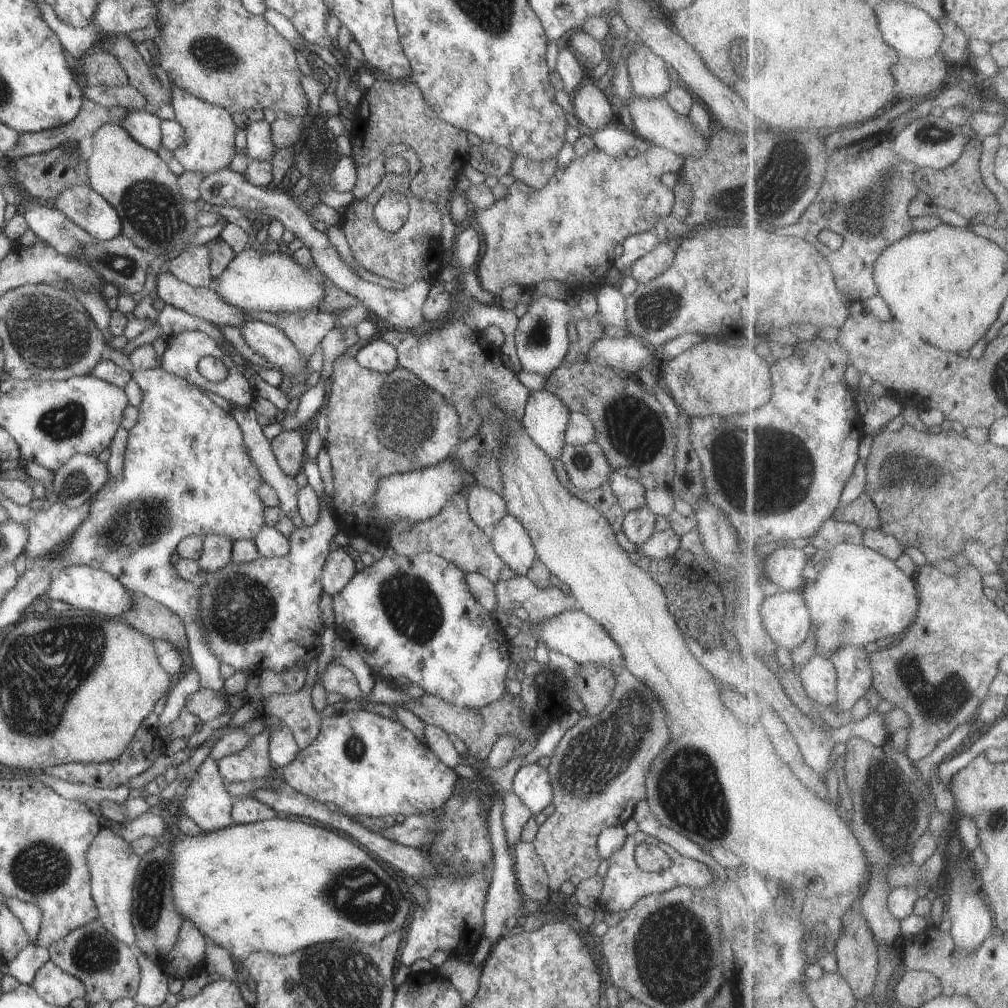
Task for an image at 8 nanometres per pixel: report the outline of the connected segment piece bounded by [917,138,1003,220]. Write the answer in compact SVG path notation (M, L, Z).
M981 138L970 140L967 144L962 158L948 168L935 169L922 167L917 172L917 183L922 192L928 192L936 204L946 206L950 210L960 212L962 216L976 218L978 214L984 214L987 217L1000 215L1003 206L999 201L998 195L988 186L983 175L983 154L984 143Z

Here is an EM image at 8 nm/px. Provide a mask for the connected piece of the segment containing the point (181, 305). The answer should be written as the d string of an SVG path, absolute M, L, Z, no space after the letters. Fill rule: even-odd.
M164 269L156 274L155 291L166 305L172 305L218 327L240 326L244 321L248 321L242 309L228 304L215 290L193 287Z

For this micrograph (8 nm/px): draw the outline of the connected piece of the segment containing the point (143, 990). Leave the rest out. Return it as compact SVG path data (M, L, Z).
M136 952L141 979L136 1002L145 1007L160 1007L169 995L169 975L146 955Z

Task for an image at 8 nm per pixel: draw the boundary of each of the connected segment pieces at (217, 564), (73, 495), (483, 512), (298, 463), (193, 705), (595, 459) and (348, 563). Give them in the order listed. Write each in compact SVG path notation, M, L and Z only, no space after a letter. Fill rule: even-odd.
M208 535L202 542L202 552L197 560L204 575L218 572L231 561L231 548L233 542L222 535Z
M76 453L55 472L51 496L75 509L90 501L108 477L107 463L92 455Z
M477 482L466 488L466 495L470 518L485 531L492 532L493 525L509 514L504 497Z
M283 430L270 442L279 467L288 476L295 477L306 459L305 446L307 442L304 442L300 430Z
M202 688L187 697L184 705L184 709L188 709L188 712L197 716L204 723L214 720L224 712L224 708L230 708L225 690L216 692Z
M595 440L584 446L565 445L558 458L564 463L570 482L583 491L594 490L608 482L614 470Z
M340 547L330 551L321 574L323 590L334 596L350 582L358 569L356 556L349 549Z

